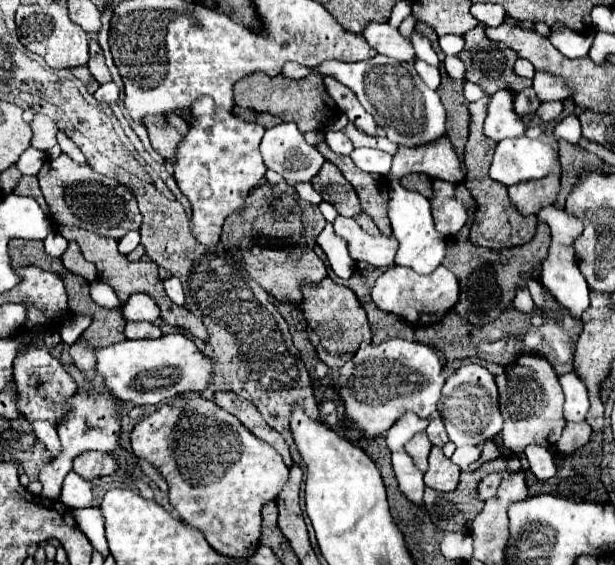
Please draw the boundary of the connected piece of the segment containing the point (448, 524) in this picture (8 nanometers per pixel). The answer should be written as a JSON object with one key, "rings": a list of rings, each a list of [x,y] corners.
{"rings":[[[496,458],[492,462],[486,462],[482,464],[478,470],[474,472],[462,472],[460,476],[460,484],[456,490],[452,492],[438,492],[438,490],[432,490],[432,488],[426,488],[424,490],[424,506],[432,518],[432,522],[444,530],[444,532],[460,532],[460,534],[470,534],[472,530],[472,520],[476,518],[476,514],[484,508],[484,502],[476,498],[476,486],[478,482],[488,476],[490,472],[504,472],[506,470],[506,458]]]}

